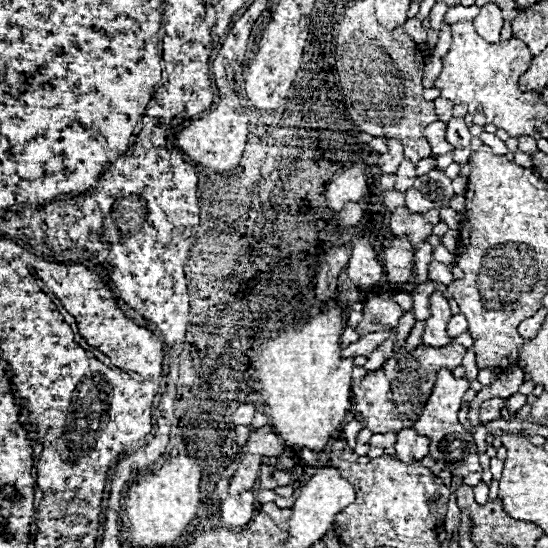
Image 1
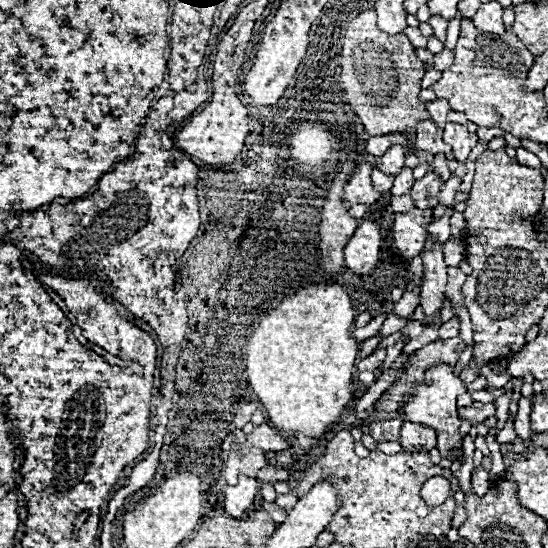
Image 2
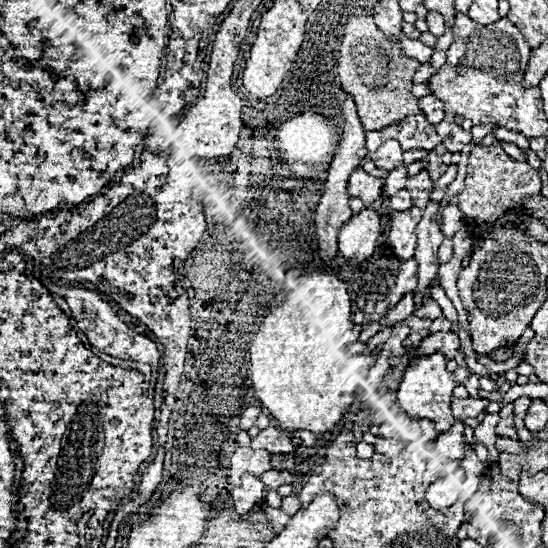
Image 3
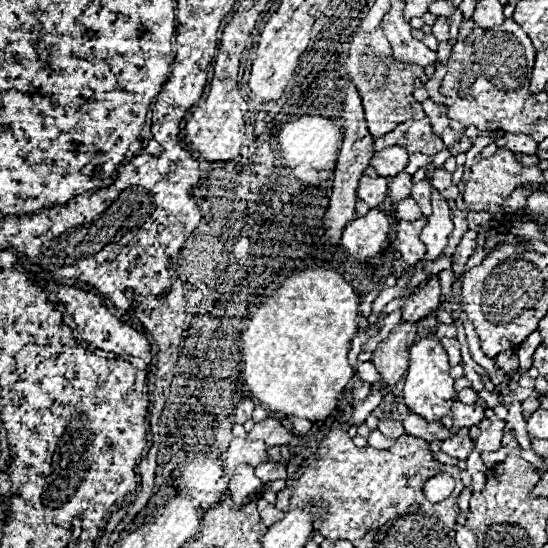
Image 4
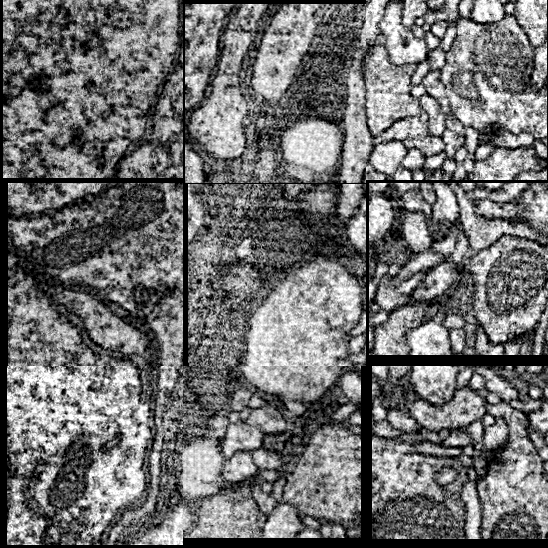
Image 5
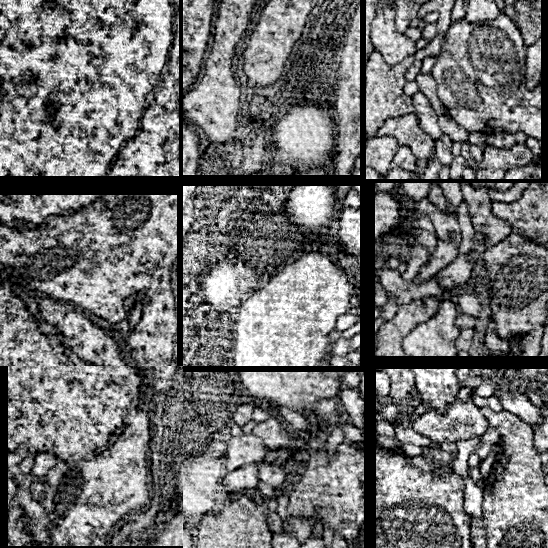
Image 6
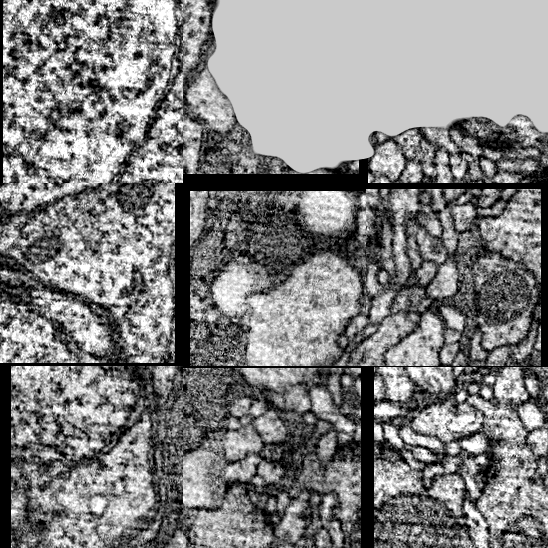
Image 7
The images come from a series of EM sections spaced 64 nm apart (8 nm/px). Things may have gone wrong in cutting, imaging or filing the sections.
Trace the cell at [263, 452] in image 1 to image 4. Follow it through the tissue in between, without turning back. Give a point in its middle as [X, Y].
[270, 431]

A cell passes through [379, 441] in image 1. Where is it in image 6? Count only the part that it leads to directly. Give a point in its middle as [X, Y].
[406, 435]

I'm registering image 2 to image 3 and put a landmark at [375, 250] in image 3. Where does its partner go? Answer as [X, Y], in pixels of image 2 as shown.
[380, 255]

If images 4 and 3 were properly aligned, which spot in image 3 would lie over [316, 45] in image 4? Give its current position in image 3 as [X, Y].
[311, 40]

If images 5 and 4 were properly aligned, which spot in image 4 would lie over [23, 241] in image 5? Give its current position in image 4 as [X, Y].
[15, 241]

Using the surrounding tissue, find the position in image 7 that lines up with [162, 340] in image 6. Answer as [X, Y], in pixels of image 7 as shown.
[160, 325]

